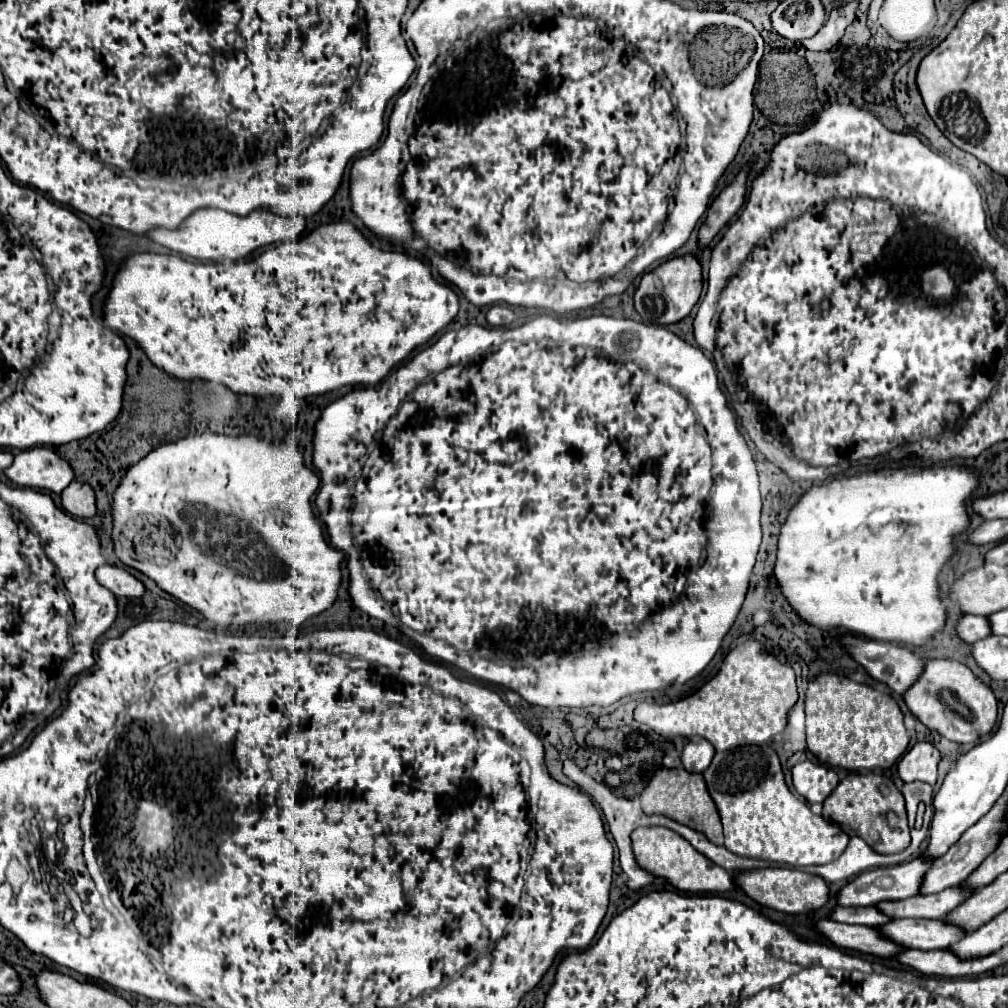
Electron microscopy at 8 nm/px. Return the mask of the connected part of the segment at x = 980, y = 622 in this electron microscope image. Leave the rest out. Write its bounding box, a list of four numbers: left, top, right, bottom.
[958,614,990,644]

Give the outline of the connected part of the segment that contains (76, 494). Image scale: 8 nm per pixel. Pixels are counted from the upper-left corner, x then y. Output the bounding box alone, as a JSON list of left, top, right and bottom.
[62,482,96,518]

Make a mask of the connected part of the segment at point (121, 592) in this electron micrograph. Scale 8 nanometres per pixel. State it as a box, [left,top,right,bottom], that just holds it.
[96,566,146,598]

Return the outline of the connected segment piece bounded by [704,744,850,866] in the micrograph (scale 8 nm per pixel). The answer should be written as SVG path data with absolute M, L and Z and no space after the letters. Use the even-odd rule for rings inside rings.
M768 744L718 752L704 778L724 824L724 846L738 856L788 866L826 864L834 862L850 842L842 828L814 814L806 802L790 792L780 760Z

